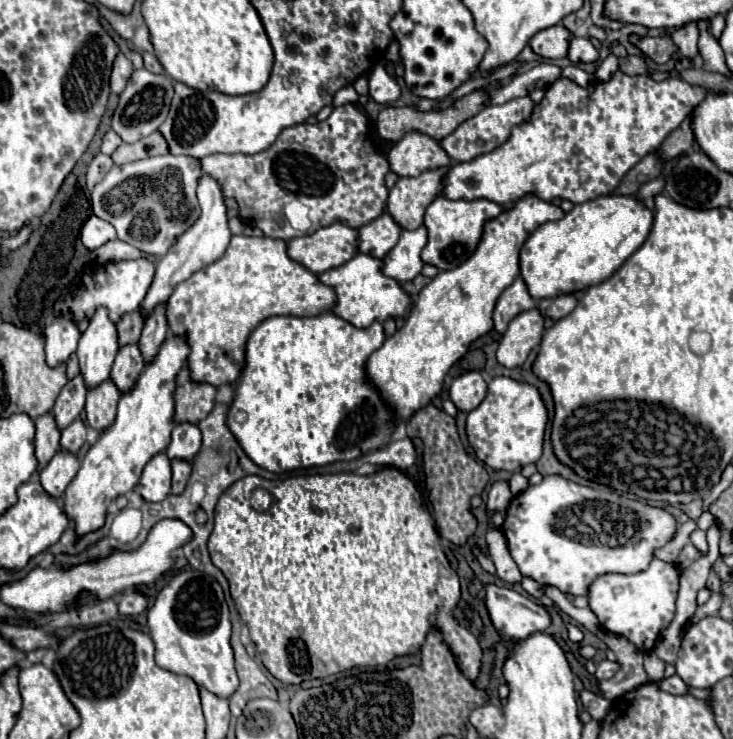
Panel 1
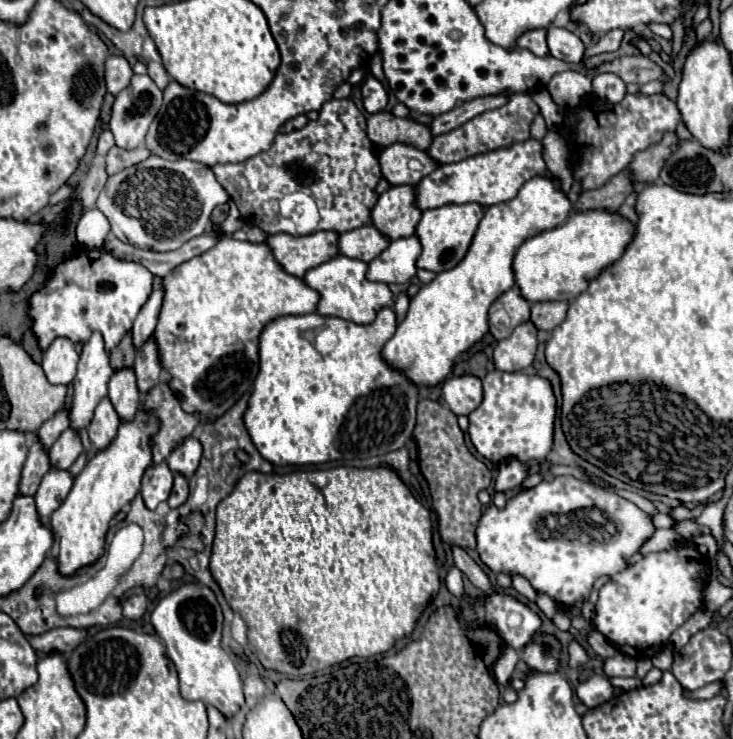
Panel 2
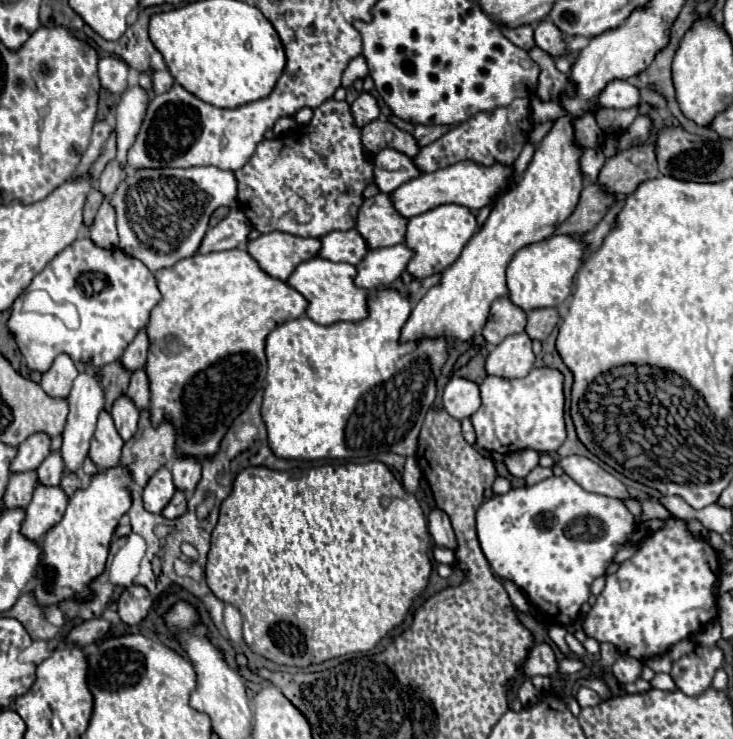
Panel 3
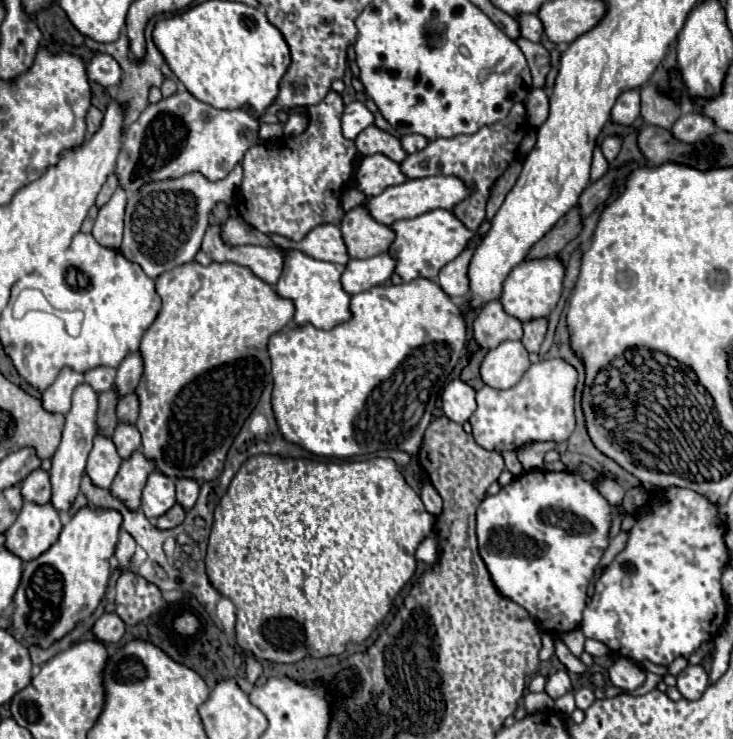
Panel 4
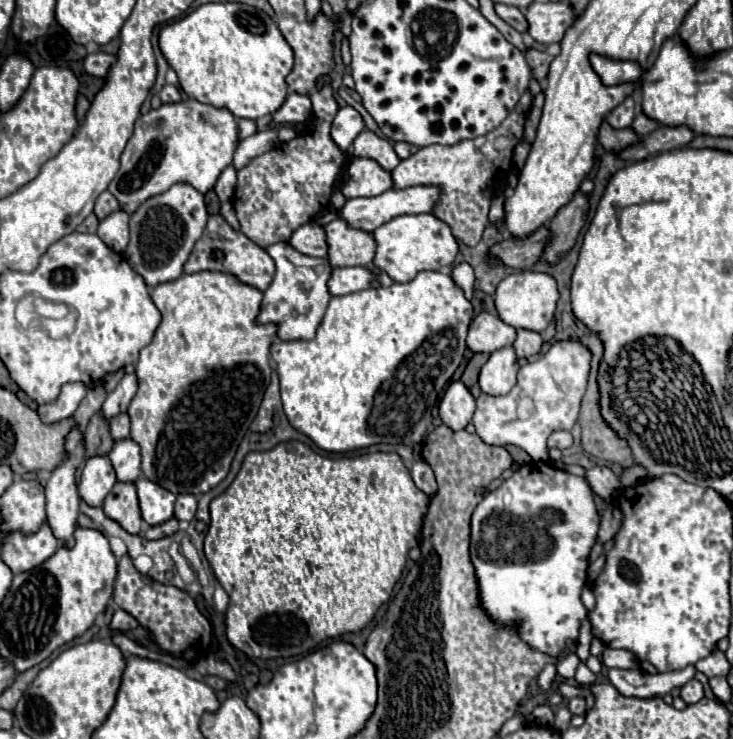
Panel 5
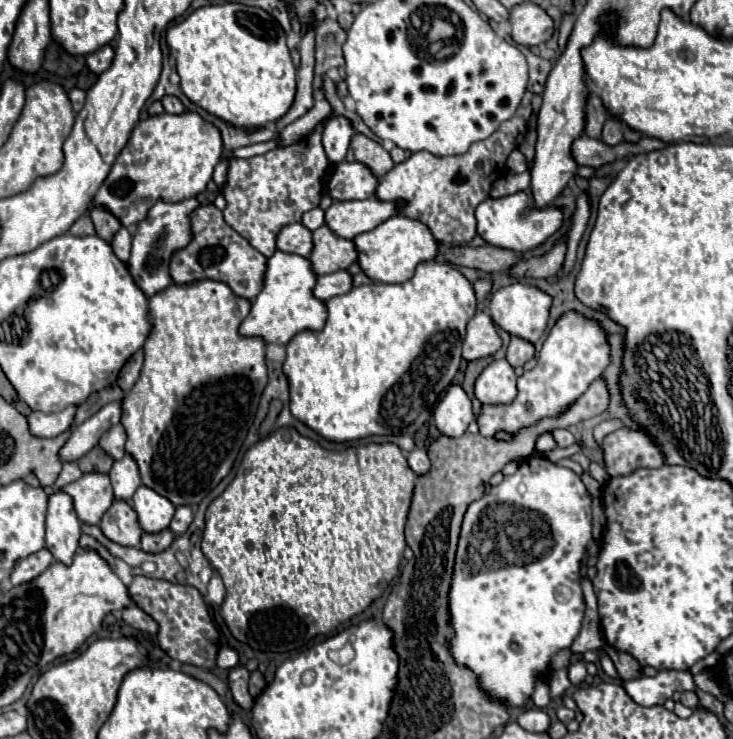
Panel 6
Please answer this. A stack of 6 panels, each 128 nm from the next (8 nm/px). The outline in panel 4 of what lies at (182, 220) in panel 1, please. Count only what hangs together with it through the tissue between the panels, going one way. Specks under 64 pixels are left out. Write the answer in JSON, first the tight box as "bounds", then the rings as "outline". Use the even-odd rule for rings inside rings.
{"bounds":[120,164,242,280],"outline":[[[236,164],[236,168],[224,180],[218,182],[208,182],[202,174],[192,172],[174,180],[144,184],[138,192],[128,196],[124,218],[124,242],[120,252],[128,260],[140,264],[140,268],[152,280],[176,266],[192,262],[208,228],[210,210],[220,200],[230,206],[240,182],[242,164]]]}

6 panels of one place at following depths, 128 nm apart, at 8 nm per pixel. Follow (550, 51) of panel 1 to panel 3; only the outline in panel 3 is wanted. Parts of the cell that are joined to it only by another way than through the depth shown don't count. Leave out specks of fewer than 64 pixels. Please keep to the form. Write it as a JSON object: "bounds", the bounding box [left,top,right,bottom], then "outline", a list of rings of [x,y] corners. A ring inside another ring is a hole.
{"bounds":[500,24,534,50],"outline":[[[526,24],[526,26],[518,26],[518,28],[510,28],[510,26],[500,26],[502,34],[512,42],[516,44],[518,48],[522,50],[530,50],[534,46],[534,38],[532,38],[532,32],[534,32],[534,26]]]}

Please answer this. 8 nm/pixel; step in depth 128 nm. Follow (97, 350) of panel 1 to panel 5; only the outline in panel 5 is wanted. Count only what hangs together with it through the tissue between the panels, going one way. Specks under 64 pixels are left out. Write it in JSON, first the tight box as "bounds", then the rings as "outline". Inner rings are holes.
{"bounds":[46,428,84,544],"outline":[[[74,428],[70,434],[68,434],[68,442],[66,442],[66,450],[68,450],[68,456],[66,460],[50,474],[48,478],[48,484],[46,484],[46,522],[48,526],[52,528],[52,534],[56,536],[58,542],[62,544],[72,544],[72,532],[76,532],[78,528],[78,514],[80,514],[80,496],[78,496],[78,490],[76,490],[76,480],[74,480],[74,472],[76,468],[80,466],[82,462],[82,454],[84,454],[84,444],[80,440],[80,432],[78,428]]]}

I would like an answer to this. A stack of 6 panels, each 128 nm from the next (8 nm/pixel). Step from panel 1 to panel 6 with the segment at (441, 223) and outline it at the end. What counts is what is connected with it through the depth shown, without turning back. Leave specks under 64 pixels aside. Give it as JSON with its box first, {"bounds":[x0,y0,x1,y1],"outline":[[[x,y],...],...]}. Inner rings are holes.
{"bounds":[352,214,438,284],"outline":[[[402,214],[390,216],[374,230],[358,234],[352,242],[356,244],[358,266],[362,268],[362,272],[374,282],[388,282],[388,284],[406,282],[414,274],[418,262],[434,260],[438,250],[438,242],[434,240],[428,226],[424,226],[418,220],[410,220]]]}

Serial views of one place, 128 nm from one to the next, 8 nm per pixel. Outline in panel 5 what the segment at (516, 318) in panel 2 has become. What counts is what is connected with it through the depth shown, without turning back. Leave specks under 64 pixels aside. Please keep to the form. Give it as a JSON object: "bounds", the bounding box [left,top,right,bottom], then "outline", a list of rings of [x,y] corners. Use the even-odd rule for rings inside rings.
{"bounds":[468,310,516,352],"outline":[[[482,310],[470,324],[468,330],[468,348],[478,352],[496,352],[504,346],[512,346],[516,338],[516,330],[508,324],[504,324],[498,316]]]}

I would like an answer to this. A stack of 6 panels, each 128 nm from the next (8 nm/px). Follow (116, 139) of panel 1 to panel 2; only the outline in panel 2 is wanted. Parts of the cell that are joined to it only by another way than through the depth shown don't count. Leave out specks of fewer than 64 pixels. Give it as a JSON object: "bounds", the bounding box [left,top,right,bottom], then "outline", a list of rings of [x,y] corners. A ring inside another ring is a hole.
{"bounds":[96,128,114,154],"outline":[[[106,128],[100,136],[98,136],[98,142],[96,142],[96,154],[106,154],[110,148],[114,146],[114,136],[112,136],[112,132]]]}

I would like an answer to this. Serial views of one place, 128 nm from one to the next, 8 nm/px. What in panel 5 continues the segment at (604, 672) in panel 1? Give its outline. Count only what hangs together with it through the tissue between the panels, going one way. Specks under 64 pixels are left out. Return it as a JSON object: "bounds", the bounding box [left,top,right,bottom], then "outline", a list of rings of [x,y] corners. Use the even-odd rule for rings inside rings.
{"bounds":[608,666,696,698],"outline":[[[688,666],[680,672],[658,672],[658,674],[646,674],[642,670],[620,670],[610,668],[608,678],[612,686],[618,688],[624,696],[634,698],[664,698],[674,688],[682,688],[688,680],[692,680],[696,674],[694,666]]]}

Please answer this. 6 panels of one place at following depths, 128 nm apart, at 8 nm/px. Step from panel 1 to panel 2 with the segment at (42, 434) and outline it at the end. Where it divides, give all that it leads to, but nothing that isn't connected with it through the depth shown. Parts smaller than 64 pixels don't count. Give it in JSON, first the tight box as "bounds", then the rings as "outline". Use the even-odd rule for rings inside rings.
{"bounds":[20,438,50,496],"outline":[[[34,438],[28,458],[24,462],[22,468],[22,476],[20,476],[20,496],[34,496],[38,490],[38,484],[42,480],[42,476],[50,470],[50,462],[48,462],[48,454],[42,450],[40,442]]]}

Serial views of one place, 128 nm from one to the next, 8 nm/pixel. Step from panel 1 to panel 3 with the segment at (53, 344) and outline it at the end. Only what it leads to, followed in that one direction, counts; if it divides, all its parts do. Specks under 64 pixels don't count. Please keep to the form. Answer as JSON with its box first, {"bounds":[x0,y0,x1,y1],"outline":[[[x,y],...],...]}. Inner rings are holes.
{"bounds":[40,354,78,400],"outline":[[[60,354],[54,360],[52,368],[42,376],[40,386],[44,392],[48,392],[48,396],[66,400],[76,376],[78,376],[78,370],[76,370],[74,362],[66,354]]]}

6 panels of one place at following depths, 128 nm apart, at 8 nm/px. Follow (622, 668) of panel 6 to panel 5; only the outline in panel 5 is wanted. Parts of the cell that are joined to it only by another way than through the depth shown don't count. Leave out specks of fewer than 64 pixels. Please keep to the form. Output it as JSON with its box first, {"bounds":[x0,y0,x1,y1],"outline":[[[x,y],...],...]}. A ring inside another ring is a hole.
{"bounds":[602,648,638,668],"outline":[[[604,648],[602,652],[602,662],[610,668],[638,668],[638,660],[636,656],[632,656],[632,652],[628,650],[616,650],[616,648]]]}

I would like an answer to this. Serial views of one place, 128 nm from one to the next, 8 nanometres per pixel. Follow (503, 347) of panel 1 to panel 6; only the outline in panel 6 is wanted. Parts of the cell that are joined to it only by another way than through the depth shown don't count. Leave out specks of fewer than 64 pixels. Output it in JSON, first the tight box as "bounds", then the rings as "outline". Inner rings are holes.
{"bounds":[474,358,516,404],"outline":[[[504,358],[484,368],[476,380],[474,396],[480,404],[512,404],[516,398],[516,374]]]}

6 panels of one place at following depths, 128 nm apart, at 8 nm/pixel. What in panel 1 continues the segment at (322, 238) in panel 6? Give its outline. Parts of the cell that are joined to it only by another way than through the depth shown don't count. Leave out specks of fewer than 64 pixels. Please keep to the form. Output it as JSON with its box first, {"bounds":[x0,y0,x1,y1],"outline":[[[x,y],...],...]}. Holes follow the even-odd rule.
{"bounds":[386,168,448,230],"outline":[[[448,168],[428,170],[416,178],[398,178],[388,194],[386,212],[404,230],[416,230],[422,226],[424,210],[440,194],[442,180]]]}

